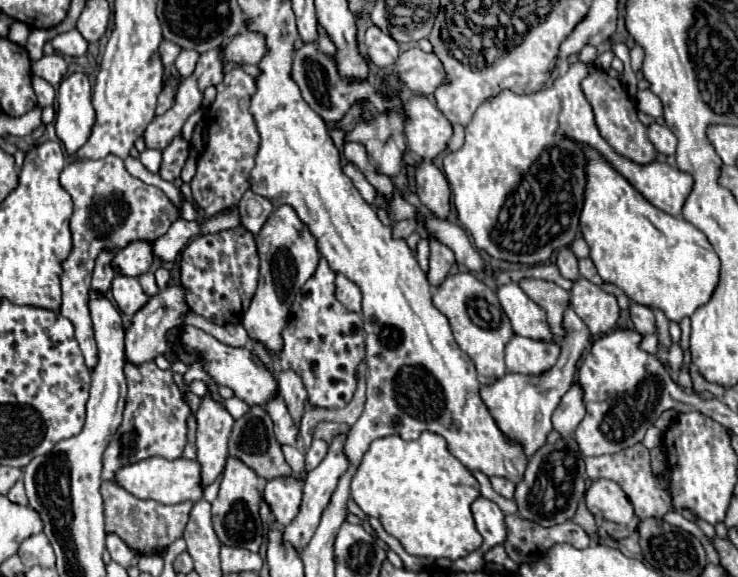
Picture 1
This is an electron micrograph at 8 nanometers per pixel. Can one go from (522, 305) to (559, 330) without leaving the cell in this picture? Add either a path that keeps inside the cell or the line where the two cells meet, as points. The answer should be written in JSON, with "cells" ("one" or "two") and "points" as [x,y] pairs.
{"cells":"two","points":[[519,283],[520,288],[530,297],[530,300],[533,300],[546,313],[550,330],[556,339]]}

